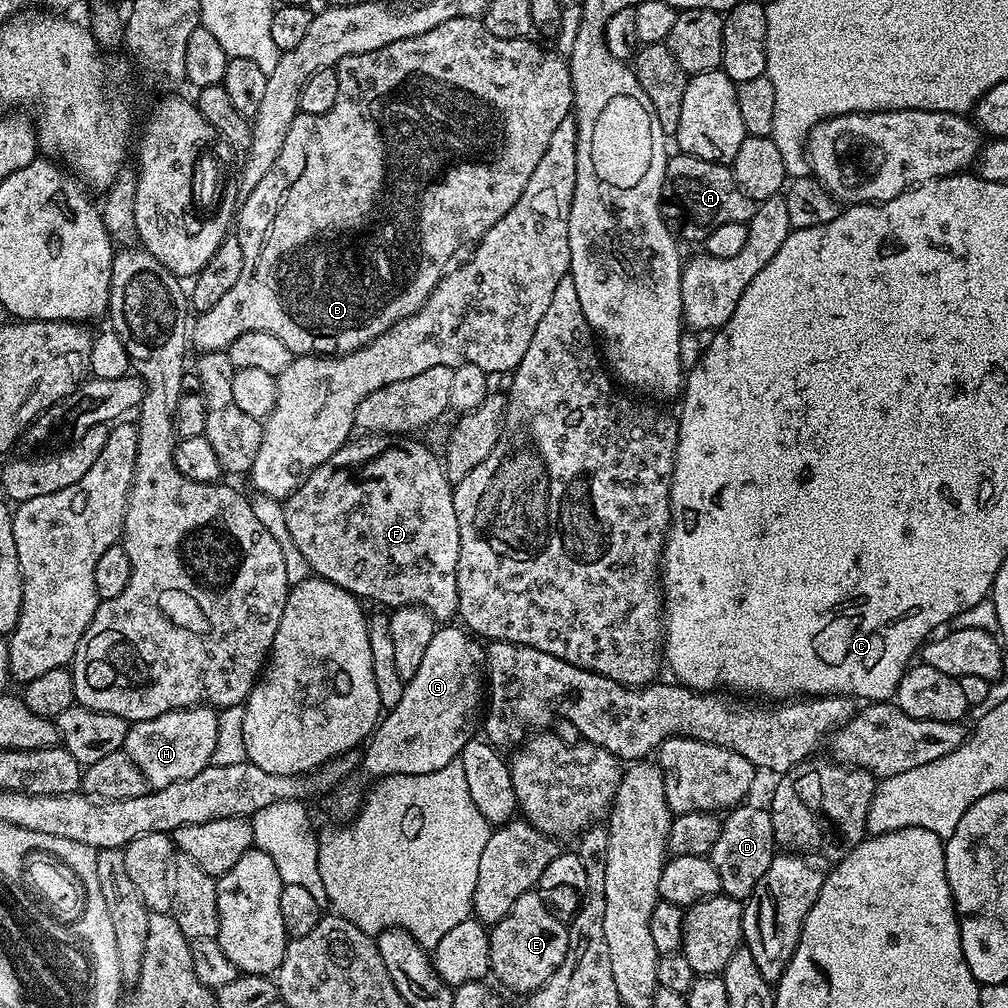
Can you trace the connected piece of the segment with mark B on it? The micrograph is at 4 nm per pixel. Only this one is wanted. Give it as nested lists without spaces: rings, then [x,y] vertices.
[[[459,16],[458,18],[450,18],[450,22],[442,22],[438,26],[434,26],[432,30],[426,30],[417,36],[402,38],[398,42],[390,42],[384,48],[370,50],[366,54],[347,56],[337,62],[335,67],[336,76],[340,80],[338,102],[334,102],[334,106],[330,106],[330,110],[326,110],[326,114],[301,112],[300,115],[294,118],[294,122],[290,124],[290,134],[286,134],[286,142],[282,144],[282,150],[278,154],[274,166],[270,166],[270,174],[266,174],[266,178],[262,178],[262,182],[258,182],[258,186],[239,205],[234,236],[242,246],[242,262],[244,263],[242,278],[238,278],[238,282],[234,282],[234,290],[230,290],[226,294],[226,298],[222,298],[222,302],[218,302],[218,306],[214,306],[208,312],[201,312],[195,317],[195,347],[197,344],[197,349],[200,352],[222,352],[232,345],[234,338],[254,330],[266,330],[266,334],[274,334],[296,356],[311,356],[313,354],[317,356],[335,356],[363,348],[374,337],[382,335],[387,328],[394,326],[402,318],[417,312],[427,302],[428,295],[436,289],[436,283],[444,277],[445,271],[449,267],[448,259],[463,244],[469,243],[468,245],[471,245],[473,242],[479,242],[490,230],[490,226],[494,226],[494,222],[501,220],[512,209],[514,202],[518,202],[518,198],[522,198],[522,190],[526,190],[526,186],[530,182],[530,176],[534,174],[538,162],[542,162],[542,154],[546,154],[546,146],[550,146],[550,138],[553,137],[554,130],[558,130],[558,126],[562,126],[562,122],[569,119],[570,113],[573,111],[572,71],[568,68],[568,60],[565,57],[560,57],[556,52],[551,52],[548,48],[539,48],[538,45],[531,44],[532,42],[528,38],[522,40],[494,38],[494,34],[490,34],[490,30],[486,30],[483,19],[475,16]]]

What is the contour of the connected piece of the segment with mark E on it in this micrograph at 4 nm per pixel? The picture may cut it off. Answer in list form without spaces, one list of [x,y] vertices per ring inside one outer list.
[[[536,890],[522,894],[522,898],[510,906],[510,914],[491,925],[488,933],[491,975],[496,975],[497,985],[505,984],[512,992],[537,992],[554,974],[554,970],[562,966],[562,958],[566,958],[568,924],[552,916],[547,902],[539,894]]]

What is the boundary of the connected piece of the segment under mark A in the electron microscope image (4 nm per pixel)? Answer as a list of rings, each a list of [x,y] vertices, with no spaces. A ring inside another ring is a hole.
[[[676,154],[668,161],[670,200],[680,207],[680,220],[684,223],[684,236],[688,240],[707,241],[709,232],[726,226],[726,222],[747,224],[756,213],[757,201],[753,200],[736,181],[736,173],[727,163],[715,164],[697,156]]]

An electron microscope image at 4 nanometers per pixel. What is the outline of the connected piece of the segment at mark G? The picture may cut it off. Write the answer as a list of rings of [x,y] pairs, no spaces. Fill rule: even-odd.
[[[452,624],[439,627],[426,646],[418,671],[414,678],[404,685],[402,699],[379,721],[361,755],[361,769],[372,776],[383,779],[394,774],[428,774],[453,763],[465,748],[466,742],[475,735],[478,712],[482,704],[482,690],[485,691],[484,667],[486,650],[471,633]]]

